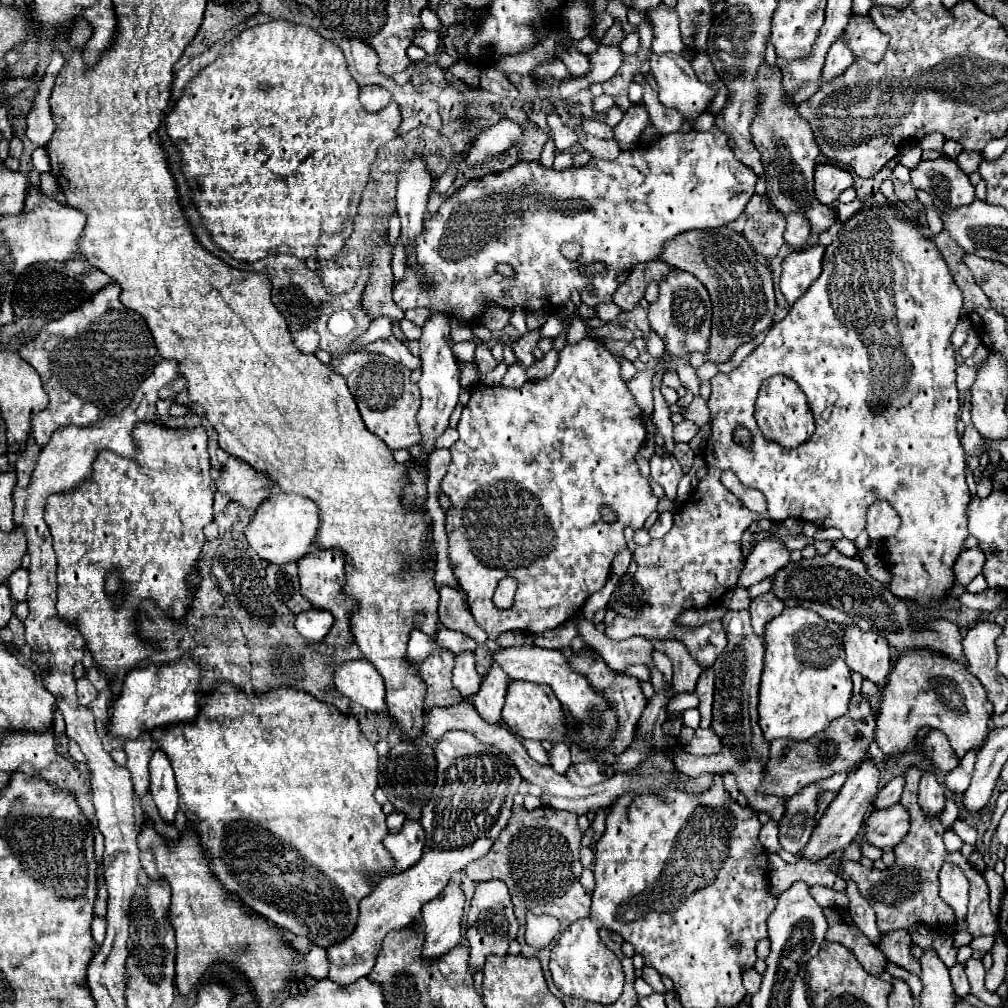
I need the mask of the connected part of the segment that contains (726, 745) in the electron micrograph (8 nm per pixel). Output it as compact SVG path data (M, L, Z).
M730 610L722 618L722 626L728 634L728 646L720 654L714 664L716 672L716 690L714 690L714 716L712 716L712 730L722 740L722 750L716 756L688 756L681 747L674 751L676 768L688 776L698 778L700 774L726 774L732 772L736 776L736 784L740 792L748 798L750 808L758 812L766 812L772 820L780 822L784 816L784 798L776 796L762 796L756 792L764 778L764 764L768 762L770 744L764 740L762 730L758 726L758 686L764 666L764 642L758 638L750 626L750 612Z

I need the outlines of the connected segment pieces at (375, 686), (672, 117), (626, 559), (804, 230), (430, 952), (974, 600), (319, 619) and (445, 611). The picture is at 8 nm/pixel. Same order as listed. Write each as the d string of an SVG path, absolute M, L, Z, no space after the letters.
M364 658L340 664L340 668L334 672L334 686L342 696L368 708L370 712L386 710L384 680Z
M644 84L644 108L648 110L650 116L650 124L660 132L660 134L670 134L670 132L676 132L680 128L680 124L684 122L682 116L676 114L676 110L670 110L666 106L660 106L658 102L658 92L646 84Z
M624 550L620 558L614 558L614 562L612 562L612 572L618 574L618 576L624 576L626 570L628 570L628 566L630 566L630 560L632 560L632 552L630 552L630 550Z
M800 214L786 216L786 232L784 232L786 244L804 248L808 236L810 236L810 224L806 216L800 216Z
M450 882L438 894L436 900L424 904L424 908L422 908L422 922L424 922L424 932L426 932L424 958L438 958L460 944L460 940L462 940L462 926L460 926L462 912L464 912L464 892L458 882Z
M984 590L980 594L970 594L970 592L964 592L960 596L960 602L968 608L974 608L974 610L980 610L980 612L994 612L998 610L1004 602L1006 602L1006 592L1002 590Z
M310 608L306 612L296 614L296 630L310 642L322 642L324 636L328 636L332 624L334 624L334 616L328 610L320 610L320 608Z
M442 586L438 592L440 592L440 608L438 608L440 624L444 624L444 628L452 628L452 630L460 630L460 632L468 634L478 644L486 642L488 636L476 624L474 616L470 614L464 594L454 588L448 588L448 586Z

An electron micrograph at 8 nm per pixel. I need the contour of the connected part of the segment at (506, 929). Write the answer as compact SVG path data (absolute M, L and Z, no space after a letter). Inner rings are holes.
M490 880L490 882L478 884L476 894L470 902L468 922L466 922L466 936L470 942L468 964L472 968L482 968L490 954L506 956L510 942L516 938L516 932L518 932L518 920L512 910L508 888L504 888L504 884L500 880Z

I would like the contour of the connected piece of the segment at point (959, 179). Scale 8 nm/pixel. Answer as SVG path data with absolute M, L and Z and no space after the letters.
M948 156L922 160L918 168L912 170L912 186L916 190L926 190L936 208L942 212L968 206L976 198L968 174L964 174L956 160Z

